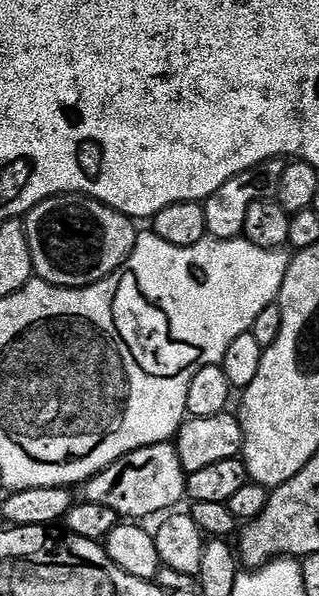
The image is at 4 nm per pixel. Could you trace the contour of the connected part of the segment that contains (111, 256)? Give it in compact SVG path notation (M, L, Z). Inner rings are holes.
M54 195L25 216L34 274L54 287L88 287L108 279L133 253L136 224L127 215L86 195Z

